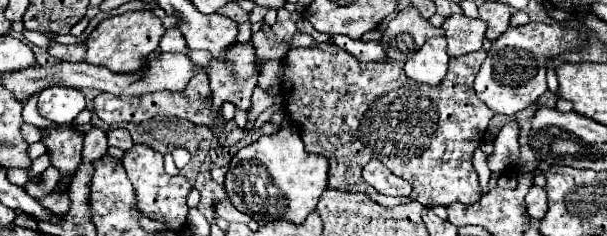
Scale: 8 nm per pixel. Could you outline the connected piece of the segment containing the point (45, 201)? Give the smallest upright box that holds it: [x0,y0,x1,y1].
[38,184,70,218]

